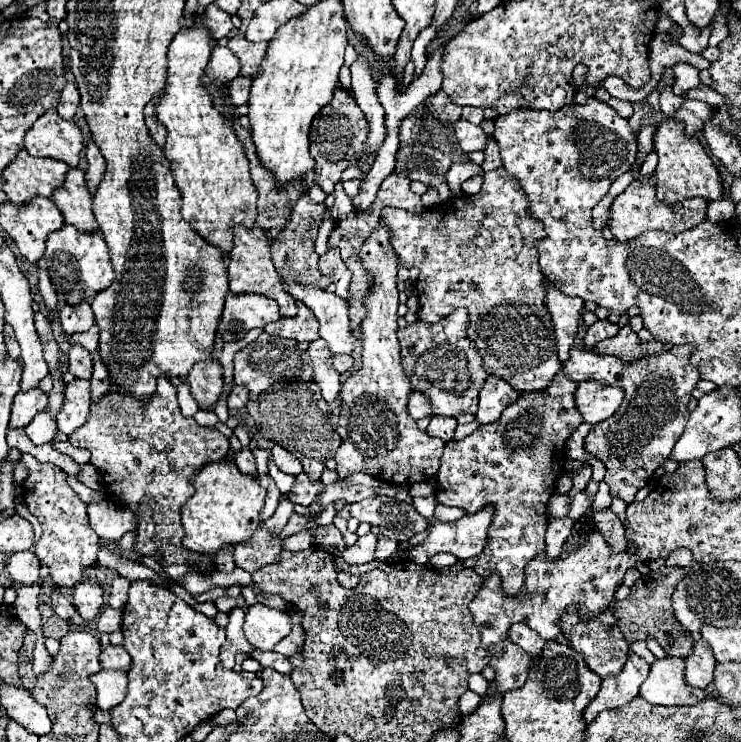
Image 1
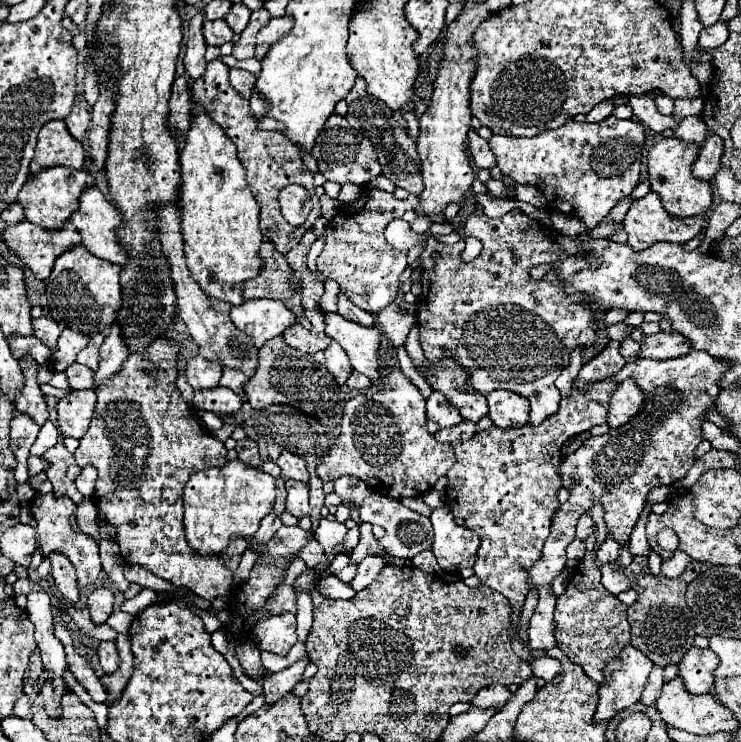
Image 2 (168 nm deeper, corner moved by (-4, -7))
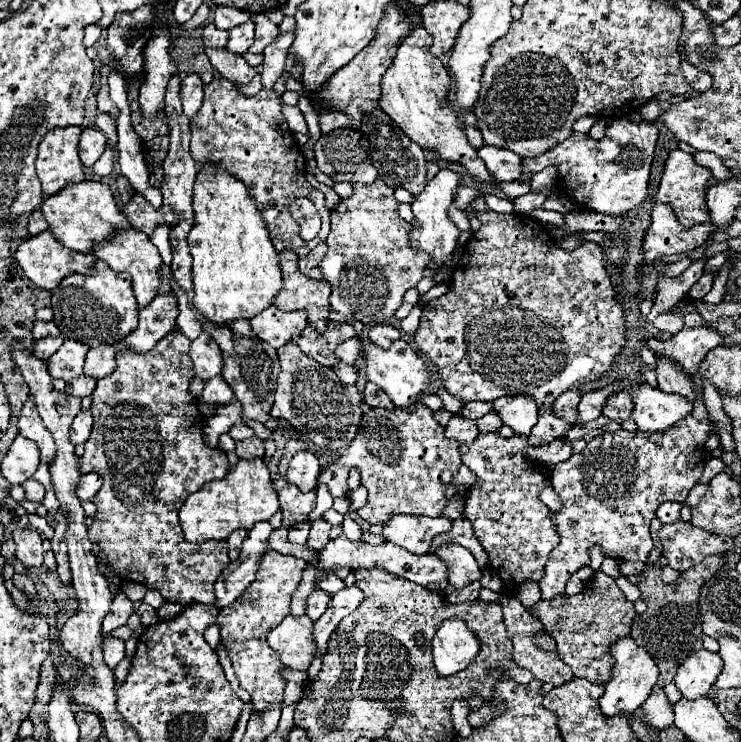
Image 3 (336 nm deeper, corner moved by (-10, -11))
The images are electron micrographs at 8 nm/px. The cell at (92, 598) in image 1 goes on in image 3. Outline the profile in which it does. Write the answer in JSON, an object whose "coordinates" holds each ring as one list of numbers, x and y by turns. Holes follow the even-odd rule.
{"coordinates":[[118,593,110,605,110,613,104,617,102,621,102,631,104,633,110,633,114,631,116,627,124,625,128,621,128,617,134,613,132,609,132,601,124,595,124,593]]}

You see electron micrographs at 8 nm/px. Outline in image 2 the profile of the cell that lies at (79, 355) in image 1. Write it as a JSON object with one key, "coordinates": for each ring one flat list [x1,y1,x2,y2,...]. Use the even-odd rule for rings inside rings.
{"coordinates":[[74,363,64,373,66,373,66,379,68,379,68,385,72,389,76,389,76,391,78,389,92,389,94,387,94,373,92,373,92,369,82,367,80,363]]}

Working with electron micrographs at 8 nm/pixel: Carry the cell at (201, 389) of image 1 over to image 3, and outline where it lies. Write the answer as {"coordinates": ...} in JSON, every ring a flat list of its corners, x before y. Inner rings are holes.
{"coordinates":[[200,333,198,339,192,341,190,357,194,363,194,377,208,381,208,379,222,373,222,367,224,367,222,353,210,335]]}

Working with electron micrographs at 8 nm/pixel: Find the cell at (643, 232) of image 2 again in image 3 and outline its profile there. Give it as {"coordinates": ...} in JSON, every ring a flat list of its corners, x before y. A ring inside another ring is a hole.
{"coordinates":[[654,203,652,221,650,221,650,227,646,229,644,243,642,243,642,255,646,261,684,255,700,247,702,243,706,243,712,231,714,231,712,223,694,225,690,229,682,227,668,205]]}

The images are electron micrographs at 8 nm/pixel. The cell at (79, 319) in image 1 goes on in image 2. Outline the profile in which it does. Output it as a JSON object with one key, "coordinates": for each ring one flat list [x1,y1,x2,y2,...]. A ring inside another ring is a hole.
{"coordinates":[[64,329,62,335,58,337,56,349,50,357,50,369,54,373,66,371,76,361,78,351,82,351,82,347,86,347,88,341,90,341,90,337,86,337,82,333,74,333,72,329]]}

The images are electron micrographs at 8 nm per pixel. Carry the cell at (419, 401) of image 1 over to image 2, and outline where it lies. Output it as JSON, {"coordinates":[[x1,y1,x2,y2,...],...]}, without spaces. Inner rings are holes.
{"coordinates":[[438,391,430,395,430,399,426,401,426,409,428,409,428,419,436,421,440,427,454,427,462,423,460,411,454,405,450,405,450,401]]}

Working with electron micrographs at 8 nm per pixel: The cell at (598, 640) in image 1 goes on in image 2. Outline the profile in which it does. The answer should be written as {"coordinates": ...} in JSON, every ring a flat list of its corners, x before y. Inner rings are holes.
{"coordinates":[[596,530,589,535,585,543,586,557,574,567,566,591,558,597,554,611,554,635,556,645,564,651,564,655,572,663,580,665,590,679,602,683,604,665,618,657,622,647,630,643,630,625,626,621,628,607,600,583,600,565,593,553,596,535]]}

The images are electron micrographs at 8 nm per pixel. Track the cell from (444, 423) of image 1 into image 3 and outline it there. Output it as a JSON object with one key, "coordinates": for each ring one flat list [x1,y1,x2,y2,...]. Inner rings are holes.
{"coordinates":[[452,417,452,419,448,421,446,429,444,429,444,435,446,435,448,439,458,441,458,443,470,445,470,443,476,441,476,437,478,437,480,433,478,433,478,427,476,427,474,421,460,419,460,417]]}

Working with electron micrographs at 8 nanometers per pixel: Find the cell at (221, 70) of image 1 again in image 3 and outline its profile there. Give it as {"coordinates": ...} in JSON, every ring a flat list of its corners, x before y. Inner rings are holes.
{"coordinates":[[280,33,272,45,264,49,264,71,262,71,262,91,256,97,246,97,238,91,236,85,232,85,228,79,212,79,208,85,204,85,204,101,200,111,196,113,196,119,192,119,192,143,190,151,196,159,198,167,204,161,218,161,220,167,236,175,246,183,250,189,250,195,256,199,258,209,262,211,262,217,268,225,270,239,274,249,280,251,292,251,300,259,306,257,320,241,326,239,330,231,330,209,324,205,324,195,318,193,308,181,306,181,306,159,302,155,300,145,296,145,288,125,284,123,282,111,280,111,280,97,272,91,272,85,278,81,278,77,284,73,284,63,288,55,288,47,292,45,294,33],[294,197,308,197,320,217,322,217,322,229,312,241,304,241,298,231,298,223,290,217,288,205]]}

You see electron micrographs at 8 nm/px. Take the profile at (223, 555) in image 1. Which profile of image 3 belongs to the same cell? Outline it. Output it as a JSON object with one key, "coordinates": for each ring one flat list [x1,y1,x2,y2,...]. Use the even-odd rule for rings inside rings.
{"coordinates":[[240,529,240,531,234,531,230,537,228,537,228,545,230,545,230,561,236,561,238,555,240,555,240,547,242,547,242,541,246,537,248,531]]}

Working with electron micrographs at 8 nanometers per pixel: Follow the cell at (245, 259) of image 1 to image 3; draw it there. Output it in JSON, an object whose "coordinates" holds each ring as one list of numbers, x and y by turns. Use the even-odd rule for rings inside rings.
{"coordinates":[[292,251,280,253,280,269,284,277,284,287,274,297,274,307,282,311,304,309,308,313,310,323,314,323,318,331,324,331,330,309,328,283,320,283,302,275,298,271,298,257,292,255]]}

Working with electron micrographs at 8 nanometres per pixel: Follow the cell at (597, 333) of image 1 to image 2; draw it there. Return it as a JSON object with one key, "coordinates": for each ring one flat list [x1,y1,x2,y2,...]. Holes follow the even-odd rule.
{"coordinates":[[610,341,608,347,598,357,594,357,588,363,584,363,584,367,578,373,576,387,580,391,586,391,586,387,590,383,598,383,598,381,610,379,610,375,616,375,616,371,622,369,624,363,626,361,620,355,620,343,618,341]]}

